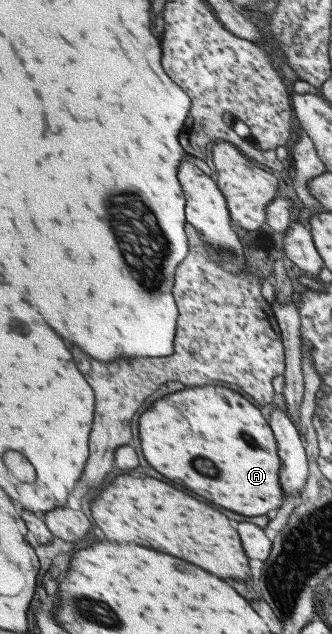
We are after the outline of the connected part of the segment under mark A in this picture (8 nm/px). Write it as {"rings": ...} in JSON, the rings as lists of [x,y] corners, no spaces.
{"rings":[[[195,387],[185,389],[165,399],[157,401],[151,411],[141,417],[141,443],[147,461],[165,477],[173,479],[177,485],[183,485],[221,507],[227,507],[235,513],[259,517],[267,515],[273,509],[279,509],[286,501],[285,493],[279,483],[281,459],[277,453],[276,435],[269,421],[263,417],[261,409],[255,407],[243,395],[227,387]]]}

